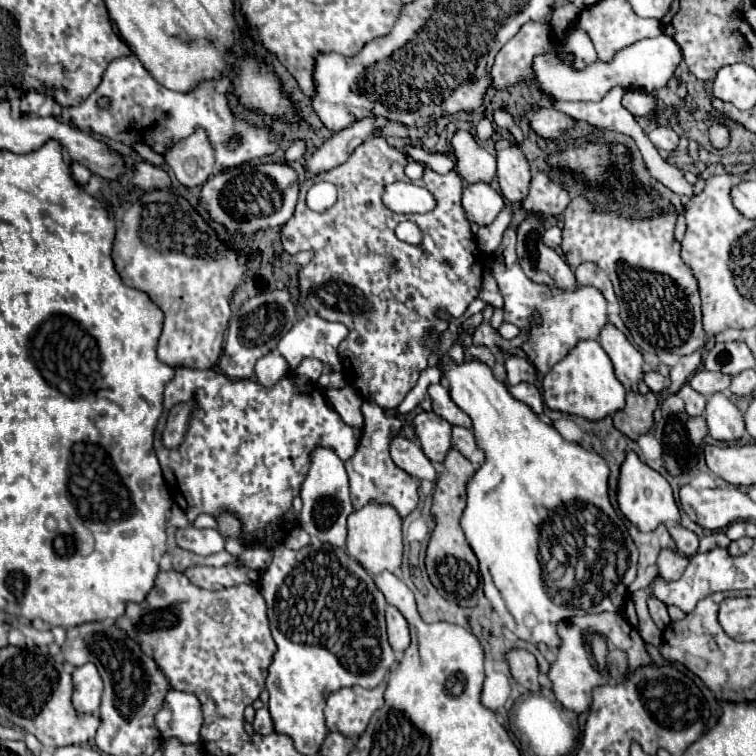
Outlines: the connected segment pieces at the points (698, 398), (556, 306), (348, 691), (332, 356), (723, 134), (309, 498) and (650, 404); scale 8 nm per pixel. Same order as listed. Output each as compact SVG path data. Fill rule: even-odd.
M683 385L677 395L685 401L685 411L687 411L689 417L695 417L695 415L703 415L705 413L707 399L703 395L699 395L697 391L693 391L689 385Z
M509 227L503 235L501 245L495 251L495 267L493 277L499 285L499 293L505 299L505 323L517 325L521 331L529 329L531 337L523 345L523 351L529 355L529 361L535 365L539 373L547 373L557 361L561 361L573 347L583 339L599 339L601 329L607 325L607 301L593 287L577 287L577 291L551 291L545 285L535 285L521 271L519 259L515 255L517 233ZM539 311L541 323L537 327L529 327L529 313Z
M383 681L375 689L363 689L359 685L353 685L333 691L327 697L325 705L325 719L329 731L341 733L351 739L359 737L365 731L373 711L381 707L385 687L387 683Z
M307 313L293 325L279 341L279 353L287 359L289 369L297 369L305 357L321 359L333 371L341 371L337 347L345 339L347 327L343 323L329 323L317 313Z
M713 123L709 127L709 141L715 149L727 149L729 143L731 143L731 131L725 123Z
M319 445L311 451L311 467L301 485L301 499L303 499L303 509L299 515L301 529L305 529L309 535L317 537L323 543L345 547L347 517L353 513L353 507L349 499L349 477L345 471L345 463L333 449Z
M627 393L627 405L625 409L617 411L613 415L615 429L619 429L629 439L637 441L641 435L649 433L653 429L653 413L659 407L657 397L653 393L639 395L639 393Z

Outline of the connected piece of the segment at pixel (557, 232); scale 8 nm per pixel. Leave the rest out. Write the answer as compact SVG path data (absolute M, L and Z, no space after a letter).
M557 225L549 227L545 233L543 233L543 243L551 249L557 249L561 245L561 229Z

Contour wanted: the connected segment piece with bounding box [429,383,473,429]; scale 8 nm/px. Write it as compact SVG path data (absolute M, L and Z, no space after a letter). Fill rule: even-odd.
M441 383L429 385L429 395L431 395L431 399L433 399L433 411L435 411L437 415L441 415L443 419L447 419L451 425L459 425L459 427L465 427L465 429L469 429L469 427L473 425L471 419L469 419L469 415L467 415L465 411L461 411L461 409L453 403L447 387L443 387Z

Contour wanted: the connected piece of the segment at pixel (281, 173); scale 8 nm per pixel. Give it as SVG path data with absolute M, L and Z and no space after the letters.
M261 163L261 165L241 165L229 171L221 171L207 179L201 189L199 203L207 213L219 221L229 237L255 233L267 227L285 225L297 205L299 179L297 171L287 163Z

